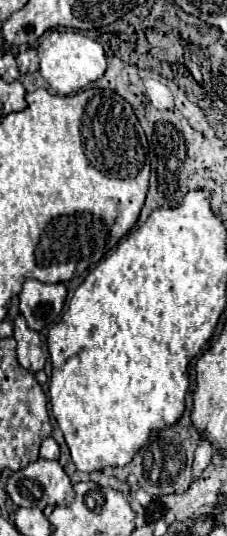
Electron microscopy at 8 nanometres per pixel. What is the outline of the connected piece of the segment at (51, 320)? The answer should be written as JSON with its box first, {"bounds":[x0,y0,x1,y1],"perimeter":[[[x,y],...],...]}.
{"bounds":[20,279,66,331],"perimeter":[[[26,279],[20,293],[20,313],[32,331],[42,331],[60,321],[66,301],[66,287],[62,283],[46,285],[36,279]]]}

